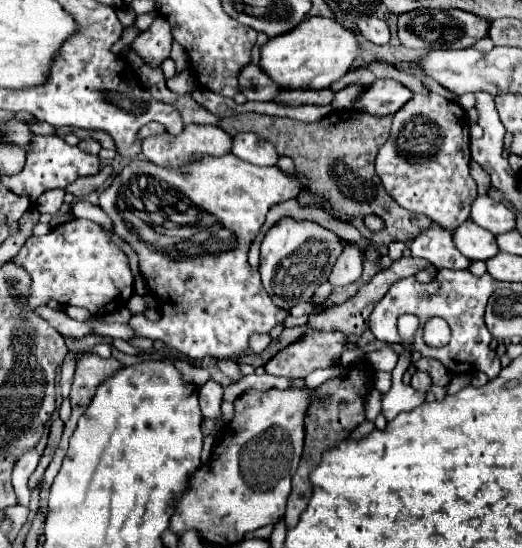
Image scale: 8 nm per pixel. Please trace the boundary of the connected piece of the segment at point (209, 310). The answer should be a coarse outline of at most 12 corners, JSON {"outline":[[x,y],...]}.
{"outline":[[233,154],[141,158],[101,192],[161,320],[235,358],[287,318],[247,252],[299,180]]}

